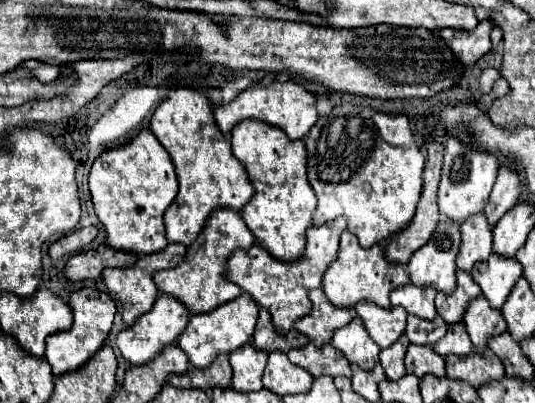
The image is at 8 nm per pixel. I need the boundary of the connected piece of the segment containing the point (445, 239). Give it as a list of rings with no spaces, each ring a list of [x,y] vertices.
[[[441,219],[437,235],[413,253],[407,263],[411,283],[415,287],[433,287],[437,293],[451,295],[455,291],[455,257],[459,251],[459,227]]]

